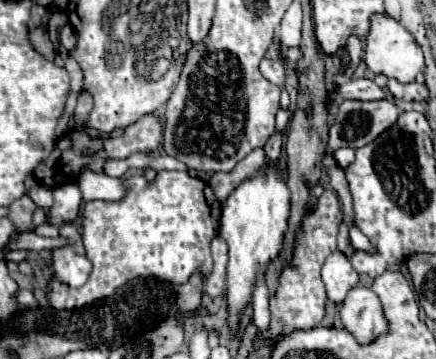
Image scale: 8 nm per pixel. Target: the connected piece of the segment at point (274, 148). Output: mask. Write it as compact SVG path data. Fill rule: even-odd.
M273 134L269 140L267 140L267 144L265 144L265 152L267 152L267 158L269 160L279 160L279 156L281 156L281 144L283 144L283 138L281 138L281 134Z

